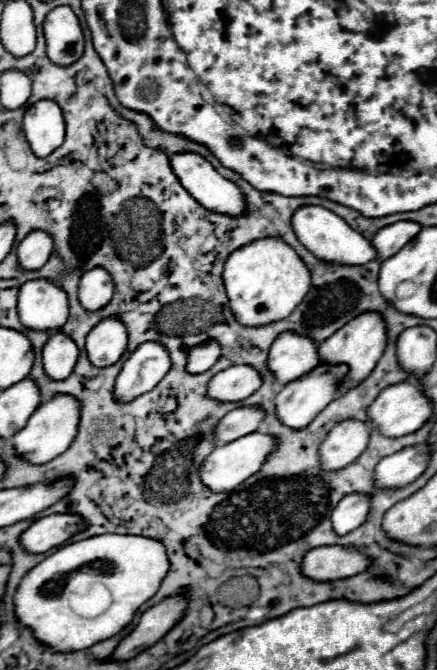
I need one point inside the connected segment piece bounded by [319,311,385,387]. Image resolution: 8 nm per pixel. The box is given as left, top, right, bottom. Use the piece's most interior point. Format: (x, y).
(360, 343)

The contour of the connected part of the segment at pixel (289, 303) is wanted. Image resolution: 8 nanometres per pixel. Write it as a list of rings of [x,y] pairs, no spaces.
[[[265,237],[251,241],[241,249],[235,249],[227,257],[223,281],[237,321],[255,327],[291,315],[311,287],[311,273],[295,249],[291,245],[285,245],[281,237]]]

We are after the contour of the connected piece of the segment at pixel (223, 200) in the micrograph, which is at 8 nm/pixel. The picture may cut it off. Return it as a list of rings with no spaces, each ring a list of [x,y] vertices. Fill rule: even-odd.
[[[171,153],[169,155],[169,165],[175,173],[175,177],[181,181],[181,185],[189,191],[189,195],[193,199],[197,199],[203,207],[217,211],[217,213],[227,213],[227,215],[241,215],[245,209],[245,199],[243,193],[239,191],[239,187],[231,181],[227,181],[225,177],[221,177],[213,165],[199,153]]]

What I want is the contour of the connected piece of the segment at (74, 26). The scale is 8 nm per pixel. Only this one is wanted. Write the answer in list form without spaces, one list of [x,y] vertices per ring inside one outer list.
[[[71,7],[53,9],[43,21],[43,31],[45,31],[45,39],[47,39],[47,57],[55,65],[71,65],[83,55],[83,31],[81,31],[79,19]]]

